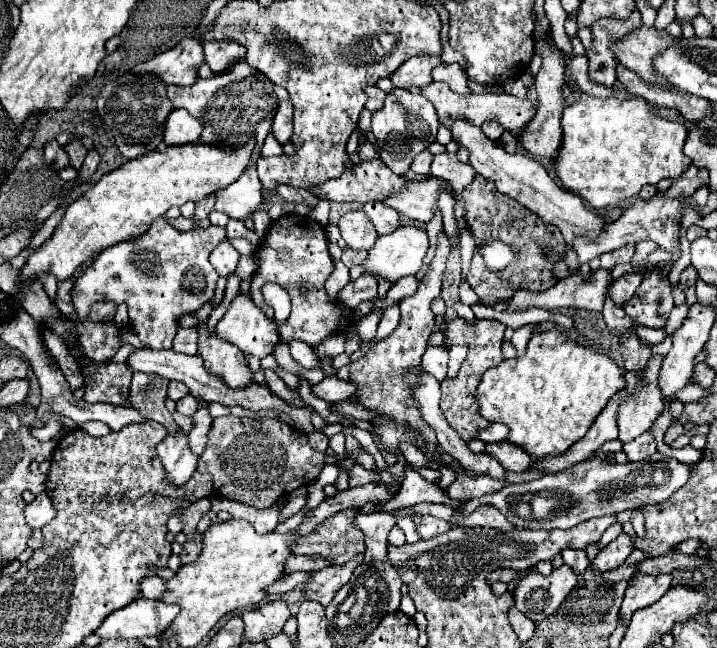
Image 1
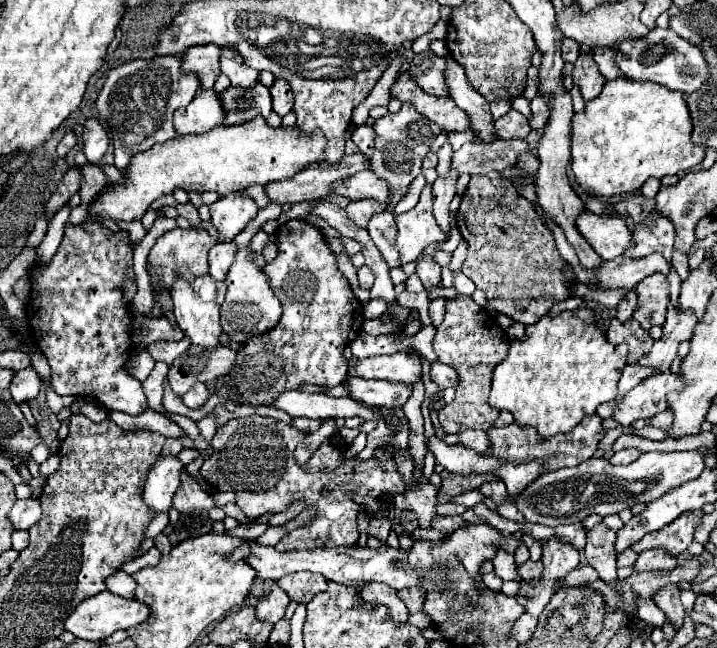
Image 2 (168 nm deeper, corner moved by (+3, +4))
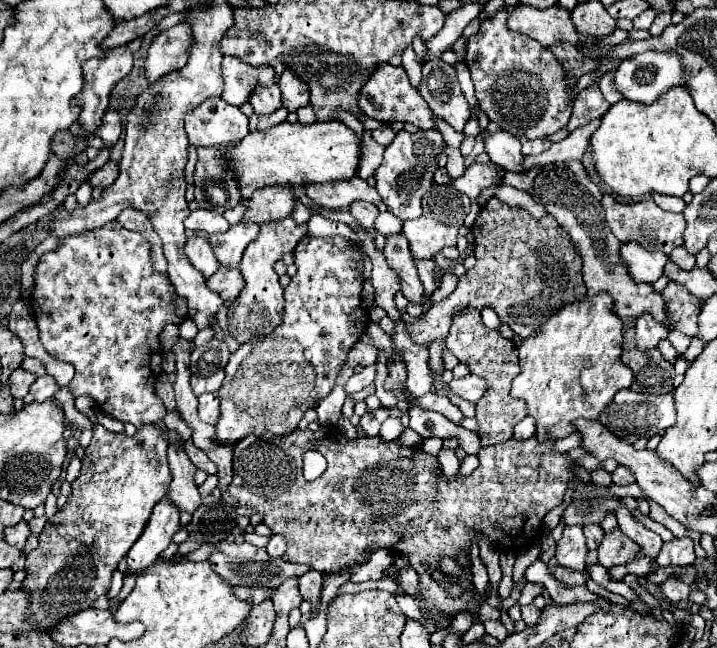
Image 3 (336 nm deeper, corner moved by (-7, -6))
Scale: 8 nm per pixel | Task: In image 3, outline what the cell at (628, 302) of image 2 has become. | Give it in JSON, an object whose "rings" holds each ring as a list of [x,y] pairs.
{"rings":[[[650,314],[646,316],[648,318],[636,318],[636,344],[638,344],[638,350],[644,350],[644,352],[658,348],[658,344],[666,340],[670,334],[666,326],[658,326],[658,322],[650,318]]]}

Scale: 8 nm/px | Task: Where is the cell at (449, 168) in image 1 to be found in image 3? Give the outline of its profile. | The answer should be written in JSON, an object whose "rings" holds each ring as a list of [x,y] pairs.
{"rings":[[[592,120],[582,128],[576,128],[574,132],[570,132],[570,136],[562,142],[552,144],[546,152],[536,154],[536,156],[526,156],[524,158],[524,172],[528,172],[534,166],[546,166],[546,164],[554,164],[554,162],[566,162],[566,160],[580,160],[588,148],[590,148],[590,136],[594,134],[594,130],[600,126],[600,120]]]}

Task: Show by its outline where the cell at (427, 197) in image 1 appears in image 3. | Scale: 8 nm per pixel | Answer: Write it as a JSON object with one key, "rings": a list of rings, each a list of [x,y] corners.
{"rings":[[[354,176],[352,180],[346,180],[346,182],[306,184],[304,190],[312,202],[316,202],[328,210],[346,208],[350,202],[356,202],[356,200],[368,200],[372,204],[382,202],[376,188],[372,188],[370,184],[366,184],[366,180],[362,180],[358,176]]]}

